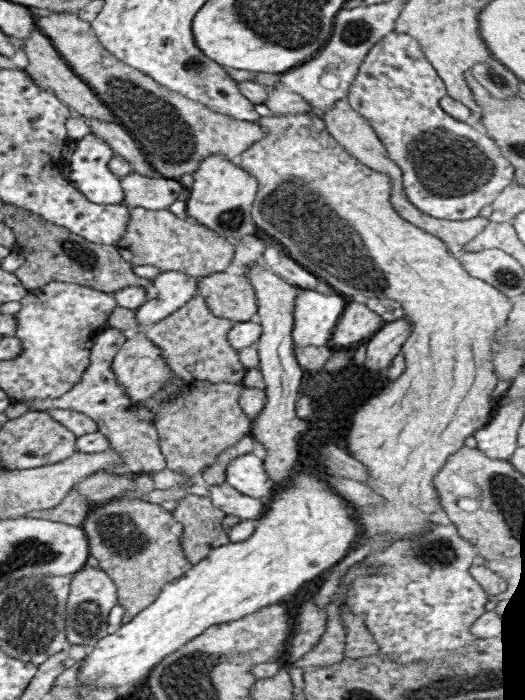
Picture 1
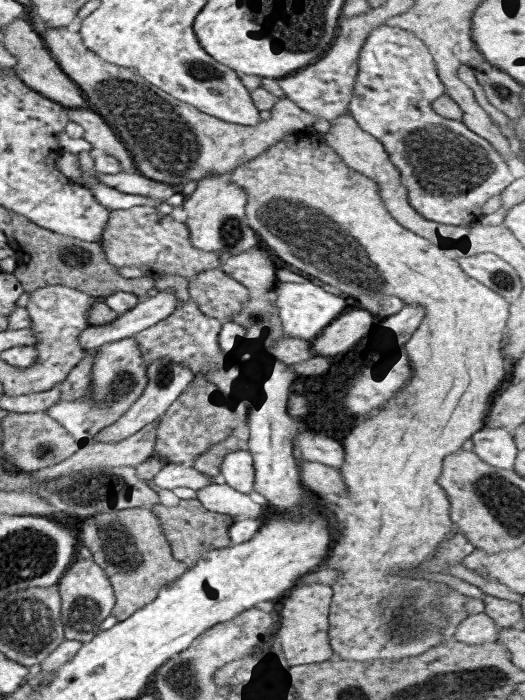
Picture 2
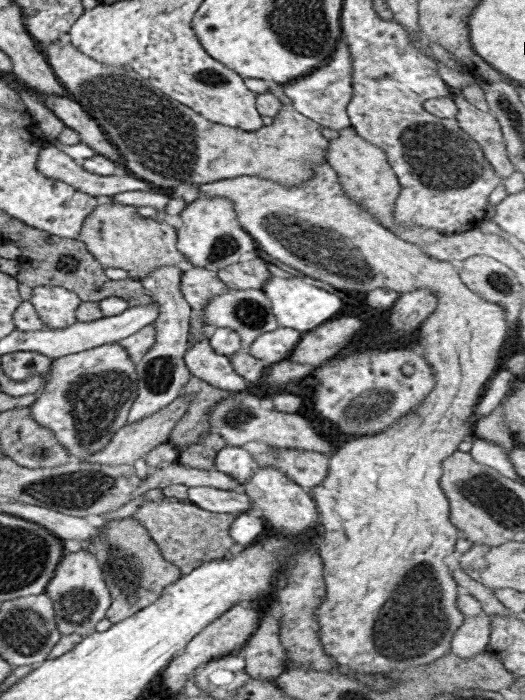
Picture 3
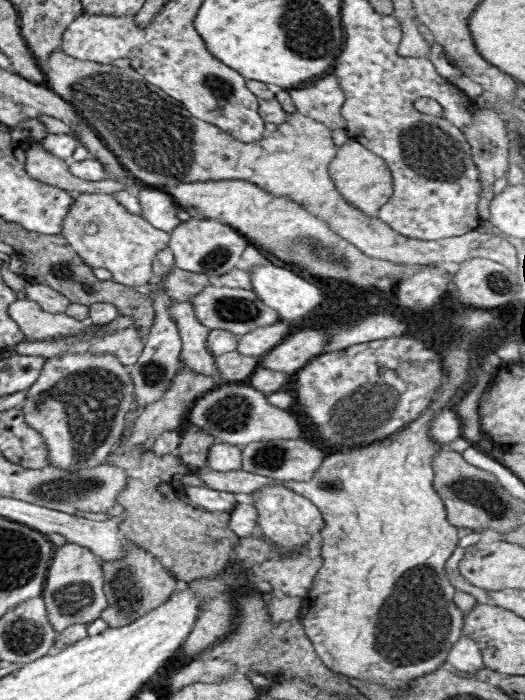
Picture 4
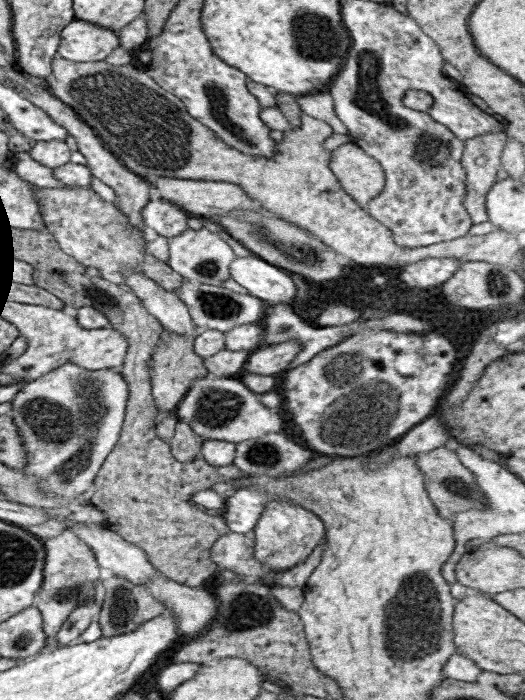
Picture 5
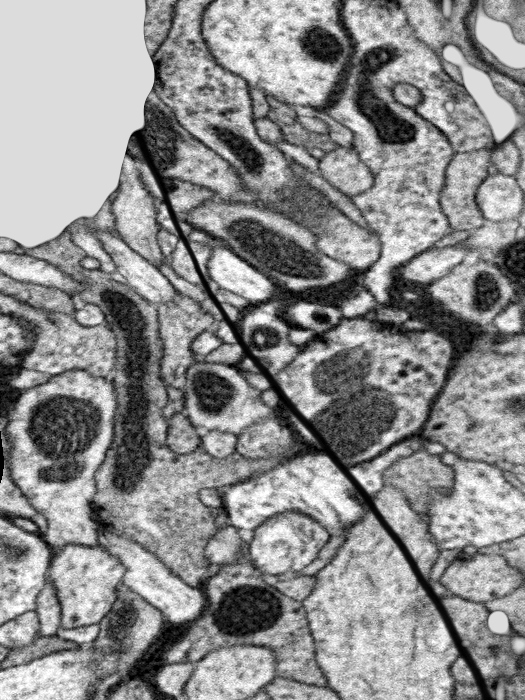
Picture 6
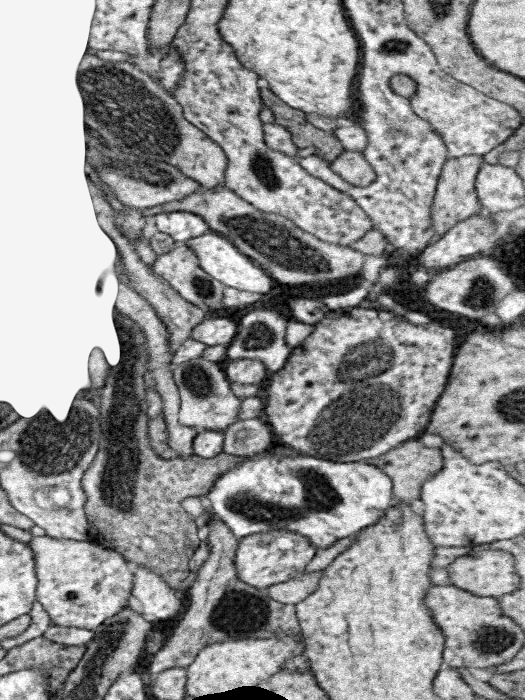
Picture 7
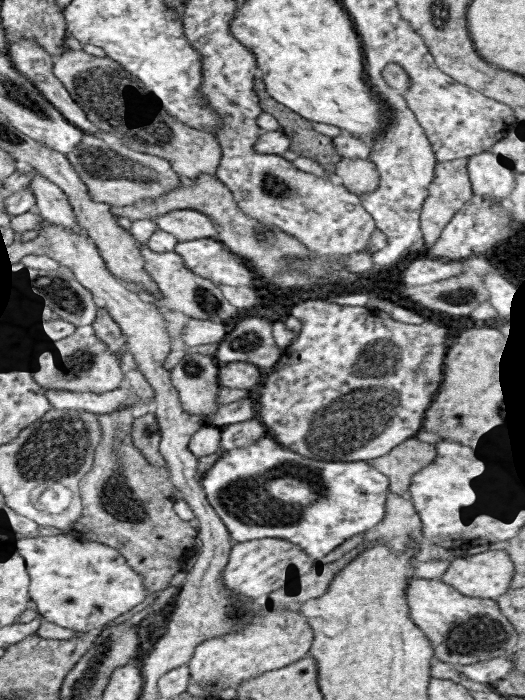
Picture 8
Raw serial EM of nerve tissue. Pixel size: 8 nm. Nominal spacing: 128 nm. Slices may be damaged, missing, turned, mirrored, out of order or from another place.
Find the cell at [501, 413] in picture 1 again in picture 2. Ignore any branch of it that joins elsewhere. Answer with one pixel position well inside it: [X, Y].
[496, 447]

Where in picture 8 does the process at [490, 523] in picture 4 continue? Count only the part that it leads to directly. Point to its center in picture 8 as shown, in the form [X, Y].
[399, 465]

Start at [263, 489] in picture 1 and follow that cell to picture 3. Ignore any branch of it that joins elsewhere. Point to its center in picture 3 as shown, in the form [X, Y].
[237, 463]

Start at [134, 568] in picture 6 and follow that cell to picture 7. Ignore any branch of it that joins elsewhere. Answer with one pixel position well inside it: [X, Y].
[160, 603]

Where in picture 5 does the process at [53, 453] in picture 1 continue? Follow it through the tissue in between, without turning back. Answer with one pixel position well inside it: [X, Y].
[9, 449]

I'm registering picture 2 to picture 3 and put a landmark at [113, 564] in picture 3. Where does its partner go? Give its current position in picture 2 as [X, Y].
[113, 564]

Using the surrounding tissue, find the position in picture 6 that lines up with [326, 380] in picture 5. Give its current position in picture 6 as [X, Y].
[316, 386]

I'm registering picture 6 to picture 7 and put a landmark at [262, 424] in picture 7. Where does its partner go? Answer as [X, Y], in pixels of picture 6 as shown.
[271, 418]

